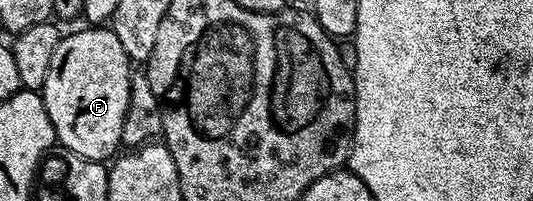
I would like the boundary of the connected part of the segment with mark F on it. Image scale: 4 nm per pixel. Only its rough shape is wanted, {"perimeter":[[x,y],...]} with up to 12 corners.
{"perimeter":[[111,27],[61,36],[42,96],[57,142],[107,162],[134,65]]}

